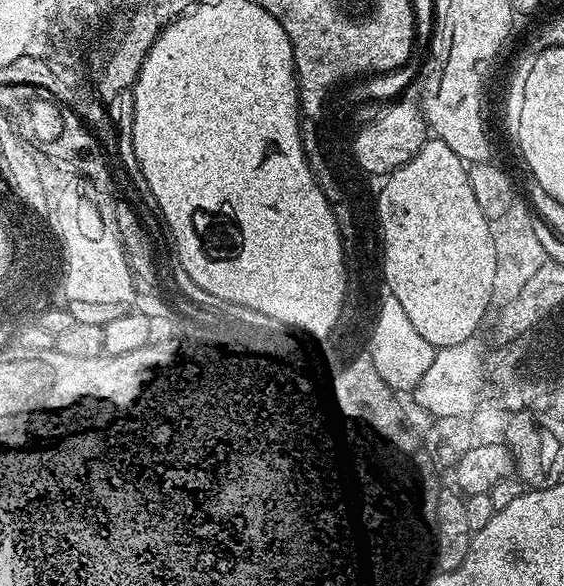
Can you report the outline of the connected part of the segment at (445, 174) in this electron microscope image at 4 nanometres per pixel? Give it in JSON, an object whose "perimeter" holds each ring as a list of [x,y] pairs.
{"perimeter":[[[431,137],[408,163],[401,165],[386,176],[385,182],[377,191],[383,197],[383,227],[387,227],[387,280],[391,282],[391,287],[395,287],[397,301],[401,309],[405,309],[409,321],[413,321],[413,329],[417,329],[417,333],[421,333],[425,341],[429,341],[437,348],[455,346],[472,338],[476,334],[474,331],[482,325],[483,318],[485,318],[484,323],[488,318],[487,306],[490,308],[493,303],[492,293],[497,273],[497,256],[494,252],[493,238],[490,236],[490,222],[485,217],[485,213],[481,213],[473,197],[473,189],[469,186],[467,172],[468,168],[463,160],[457,157],[457,153],[453,153],[453,149],[449,149],[449,145],[445,145],[440,139]]]}

